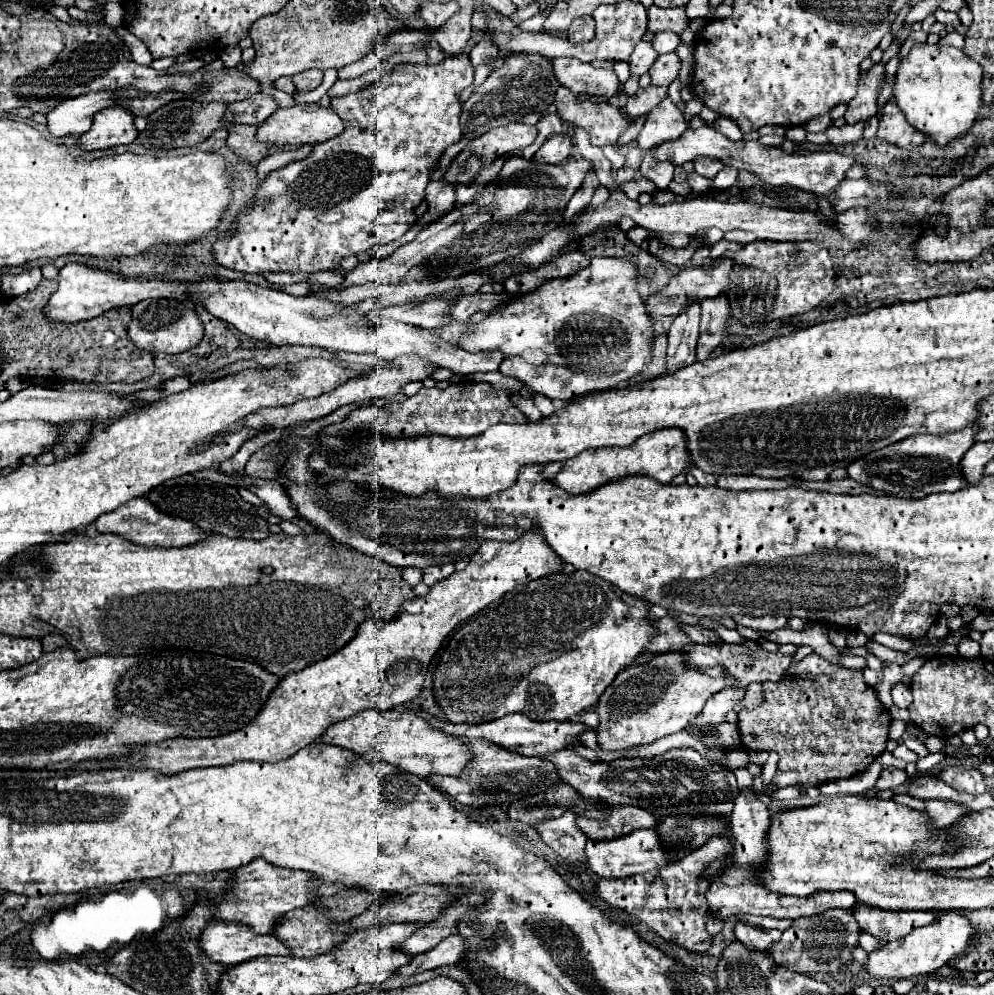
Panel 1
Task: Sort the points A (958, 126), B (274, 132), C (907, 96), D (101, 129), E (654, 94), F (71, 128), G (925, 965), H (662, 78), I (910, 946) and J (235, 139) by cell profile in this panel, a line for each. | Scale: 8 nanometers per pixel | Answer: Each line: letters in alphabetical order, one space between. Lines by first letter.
A C
B
D
E
F
G I
H
J

